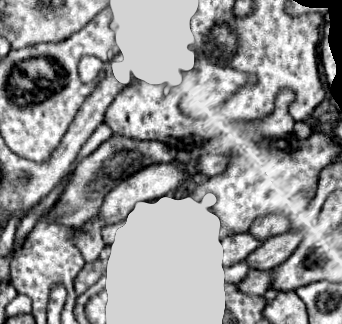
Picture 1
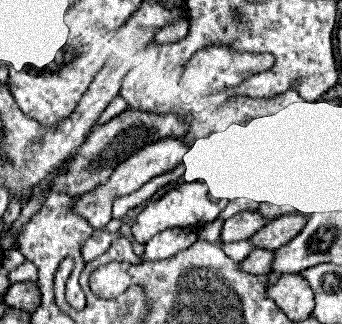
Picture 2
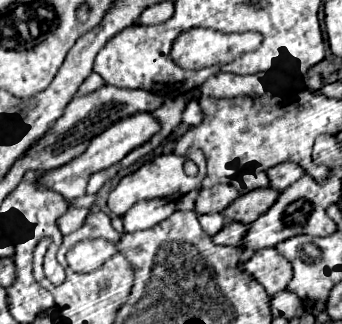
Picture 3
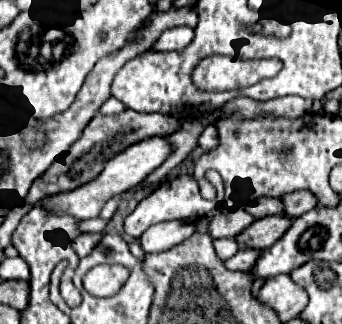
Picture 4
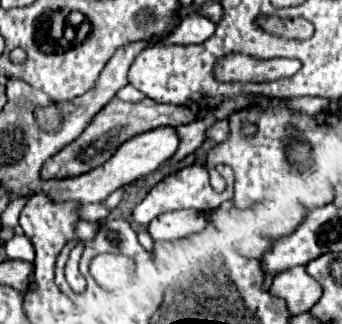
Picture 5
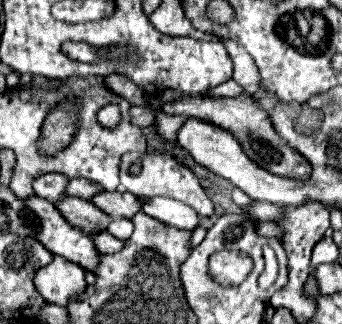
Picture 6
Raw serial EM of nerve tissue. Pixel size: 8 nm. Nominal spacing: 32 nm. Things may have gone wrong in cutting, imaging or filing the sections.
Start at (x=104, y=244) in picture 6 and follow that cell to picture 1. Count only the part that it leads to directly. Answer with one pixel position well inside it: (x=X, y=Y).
(x=257, y=283)

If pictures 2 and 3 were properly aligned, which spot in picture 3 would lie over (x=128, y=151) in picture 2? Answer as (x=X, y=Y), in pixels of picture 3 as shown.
(x=105, y=125)

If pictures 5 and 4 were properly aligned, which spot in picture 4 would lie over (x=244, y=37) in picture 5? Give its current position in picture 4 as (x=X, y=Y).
(x=223, y=42)

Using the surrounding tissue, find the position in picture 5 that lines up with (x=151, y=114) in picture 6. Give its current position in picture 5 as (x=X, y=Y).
(x=205, y=125)

